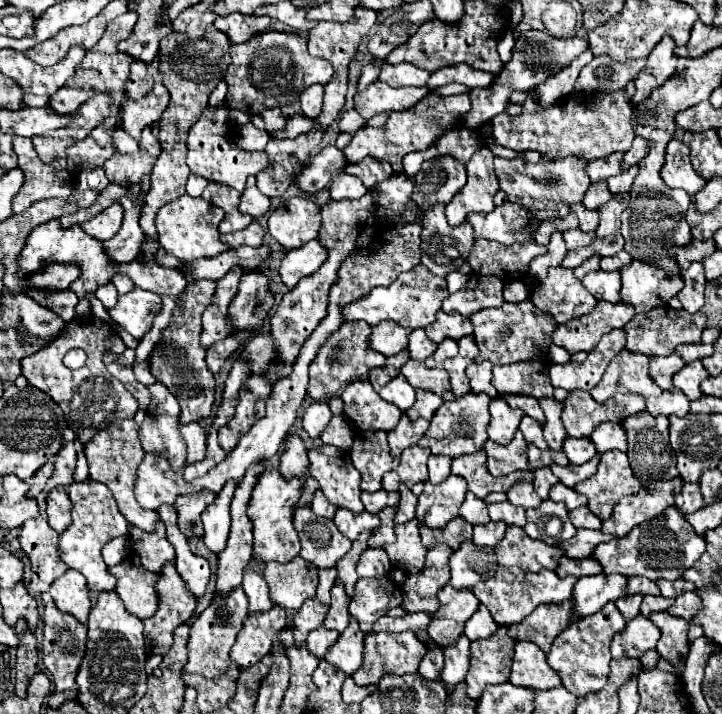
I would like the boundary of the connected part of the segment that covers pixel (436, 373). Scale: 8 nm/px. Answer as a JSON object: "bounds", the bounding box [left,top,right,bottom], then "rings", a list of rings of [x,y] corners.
{"bounds":[401,361,459,401],"rings":[[[407,361],[401,367],[401,373],[407,377],[407,381],[411,383],[411,387],[415,387],[415,389],[427,389],[429,393],[435,393],[435,395],[443,397],[443,401],[455,401],[455,399],[459,399],[453,393],[453,389],[451,389],[449,373],[445,369],[441,369],[441,367],[429,369],[425,363]]]}

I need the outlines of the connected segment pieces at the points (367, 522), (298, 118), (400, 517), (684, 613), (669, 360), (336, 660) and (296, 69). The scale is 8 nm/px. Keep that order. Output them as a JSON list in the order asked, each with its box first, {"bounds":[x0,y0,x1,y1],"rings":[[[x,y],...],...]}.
[{"bounds":[333,509,381,541],"rings":[[[339,509],[333,521],[337,529],[351,541],[355,541],[355,537],[359,537],[363,531],[375,531],[381,525],[377,515],[371,515],[367,511],[363,511],[361,515],[353,515],[349,509]]]},{"bounds":[271,115,315,139],"rings":[[[295,115],[295,117],[291,117],[287,121],[287,127],[283,131],[271,133],[271,137],[289,137],[289,139],[293,139],[293,137],[297,137],[301,133],[309,133],[313,129],[313,125],[315,125],[313,119],[303,117],[303,115]]]},{"bounds":[395,485,417,523],"rings":[[[405,485],[399,487],[401,493],[401,501],[397,505],[397,513],[395,513],[395,523],[407,523],[411,519],[415,519],[415,505],[417,505],[417,495],[411,493],[411,489],[407,489]]]},{"bounds":[669,591,703,621],"rings":[[[689,591],[689,593],[681,593],[681,595],[675,599],[675,603],[671,605],[669,613],[691,621],[691,617],[701,609],[701,605],[703,605],[701,597],[699,597],[695,591]]]},{"bounds":[649,353,685,389],"rings":[[[671,353],[669,357],[651,357],[651,363],[649,363],[649,373],[651,373],[651,379],[661,387],[661,389],[673,389],[673,375],[683,369],[685,361],[677,355],[677,353]]]},{"bounds":[325,627,365,675],"rings":[[[347,627],[339,641],[327,651],[325,661],[337,665],[345,675],[353,675],[363,665],[363,639],[365,633],[357,627]]]},{"bounds":[225,31,333,113],"rings":[[[265,31],[251,41],[241,45],[231,45],[231,65],[227,69],[225,81],[229,87],[227,105],[243,113],[263,113],[275,105],[291,105],[293,99],[299,99],[299,93],[309,85],[327,85],[333,77],[333,65],[325,59],[313,57],[307,51],[307,41],[297,33],[283,31]]]}]

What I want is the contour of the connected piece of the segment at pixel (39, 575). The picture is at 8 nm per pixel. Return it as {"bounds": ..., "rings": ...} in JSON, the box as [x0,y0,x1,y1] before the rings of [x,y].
{"bounds":[19,501,67,591],"rings":[[[39,501],[39,517],[27,521],[21,527],[19,543],[31,559],[31,591],[49,591],[49,585],[67,571],[67,565],[63,565],[59,557],[59,535],[47,523],[45,501]]]}

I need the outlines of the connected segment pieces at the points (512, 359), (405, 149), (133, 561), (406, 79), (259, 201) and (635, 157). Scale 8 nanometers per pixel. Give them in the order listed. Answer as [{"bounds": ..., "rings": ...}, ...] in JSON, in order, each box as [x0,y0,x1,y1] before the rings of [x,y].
[{"bounds":[471,301,557,365],"rings":[[[531,301],[525,303],[503,303],[499,309],[483,309],[471,315],[471,323],[475,327],[473,335],[479,347],[479,355],[491,361],[493,365],[511,365],[517,361],[529,361],[535,357],[543,357],[549,351],[551,335],[557,329],[555,319],[541,309],[535,309]]]},{"bounds":[343,91,471,173],"rings":[[[431,91],[427,97],[423,97],[423,101],[417,101],[411,109],[389,113],[383,127],[369,127],[369,125],[361,127],[353,135],[349,147],[343,151],[345,159],[349,163],[359,163],[365,157],[375,157],[379,161],[387,161],[395,173],[401,173],[403,171],[401,161],[409,151],[425,151],[431,145],[435,145],[447,131],[453,131],[463,123],[463,117],[465,113],[469,113],[469,109],[471,101],[467,93],[443,97],[437,91]]]},{"bounds":[109,553,159,619],"rings":[[[131,553],[119,565],[109,567],[109,573],[117,577],[115,591],[123,599],[129,613],[139,619],[151,617],[159,607],[159,595],[155,593],[155,581],[159,581],[159,573],[151,573],[143,569],[139,555]]]},{"bounds":[379,63,431,87],"rings":[[[399,63],[399,65],[383,65],[381,73],[379,73],[379,81],[391,85],[391,87],[405,87],[405,85],[413,85],[413,87],[421,87],[427,83],[431,73],[411,65],[411,63]]]},{"bounds":[239,177,271,217],"rings":[[[249,177],[247,179],[247,187],[245,191],[241,193],[241,201],[239,201],[239,211],[241,213],[247,213],[251,217],[261,217],[269,211],[271,203],[269,203],[269,197],[263,195],[257,185],[255,185],[255,177]]]},{"bounds":[623,137,649,169],"rings":[[[635,137],[633,147],[631,147],[631,149],[625,153],[625,157],[623,157],[623,169],[629,169],[631,165],[637,165],[637,163],[647,155],[647,149],[649,149],[647,141],[645,141],[643,137]]]}]

